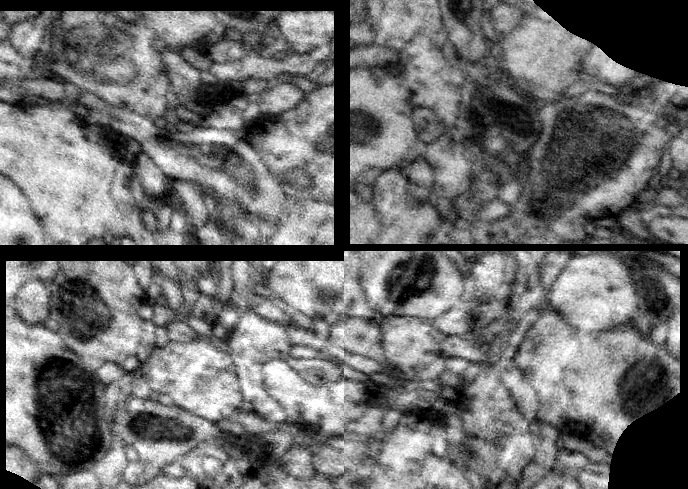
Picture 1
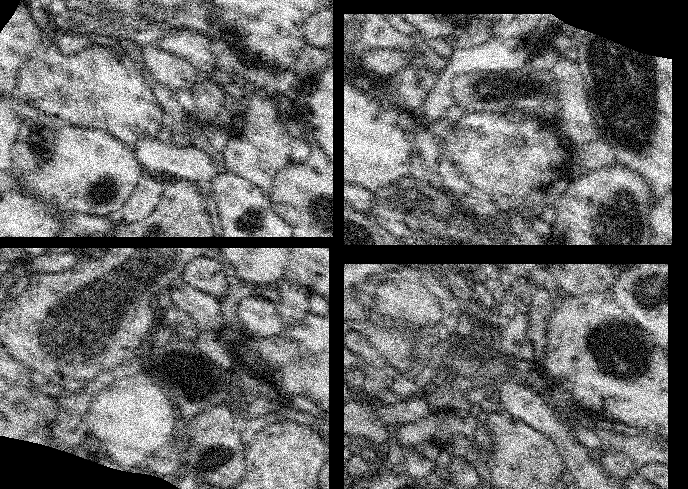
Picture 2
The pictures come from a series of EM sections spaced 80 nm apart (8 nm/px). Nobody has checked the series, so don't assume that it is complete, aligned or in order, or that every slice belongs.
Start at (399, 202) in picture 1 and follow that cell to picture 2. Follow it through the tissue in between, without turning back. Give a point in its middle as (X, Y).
(295, 304)

